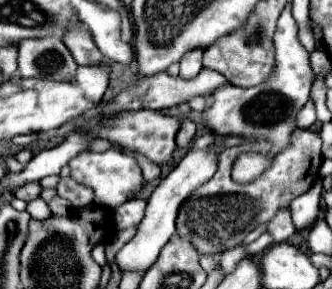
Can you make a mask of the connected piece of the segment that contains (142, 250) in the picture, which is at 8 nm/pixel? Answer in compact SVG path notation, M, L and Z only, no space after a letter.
M212 145L204 147L204 149L190 149L182 157L182 161L178 165L174 165L164 179L160 179L158 187L152 191L152 195L148 199L146 215L140 221L136 235L116 255L116 263L120 265L122 271L128 271L128 269L146 271L158 259L160 249L168 243L168 239L176 231L176 215L178 215L178 209L184 203L184 199L188 199L188 195L192 195L192 191L196 191L196 187L204 185L216 173L216 157L218 157L218 153L212 149Z

